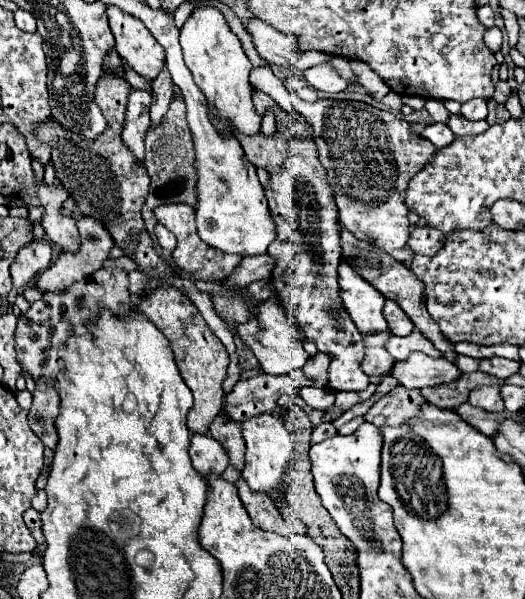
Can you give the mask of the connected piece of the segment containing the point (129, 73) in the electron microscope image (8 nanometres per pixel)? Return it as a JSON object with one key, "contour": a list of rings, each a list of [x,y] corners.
{"contour":[[[126,61],[123,62],[123,68],[124,68],[124,78],[127,80],[128,83],[130,83],[131,87],[133,89],[142,89],[146,90],[149,93],[152,93],[151,84],[148,83],[142,76],[134,72],[127,64]]]}

